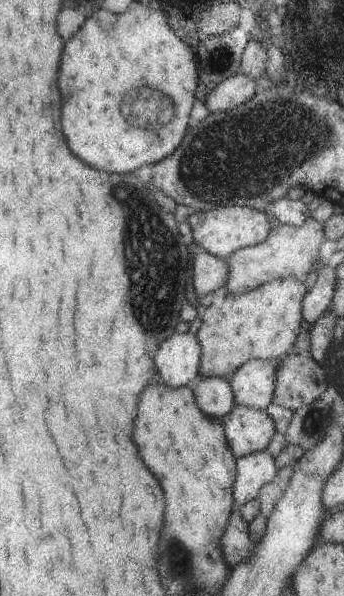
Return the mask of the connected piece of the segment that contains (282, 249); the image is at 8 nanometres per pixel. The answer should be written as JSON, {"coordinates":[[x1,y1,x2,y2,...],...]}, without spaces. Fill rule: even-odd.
{"coordinates":[[308,217,300,227,274,223,268,237,262,243,238,249,224,259,228,263,228,279,224,283,224,289,228,293,246,293,268,281,288,277,298,277,304,283,308,271,318,261,318,245,322,241,326,241,322,223,316,223,312,217]]}

